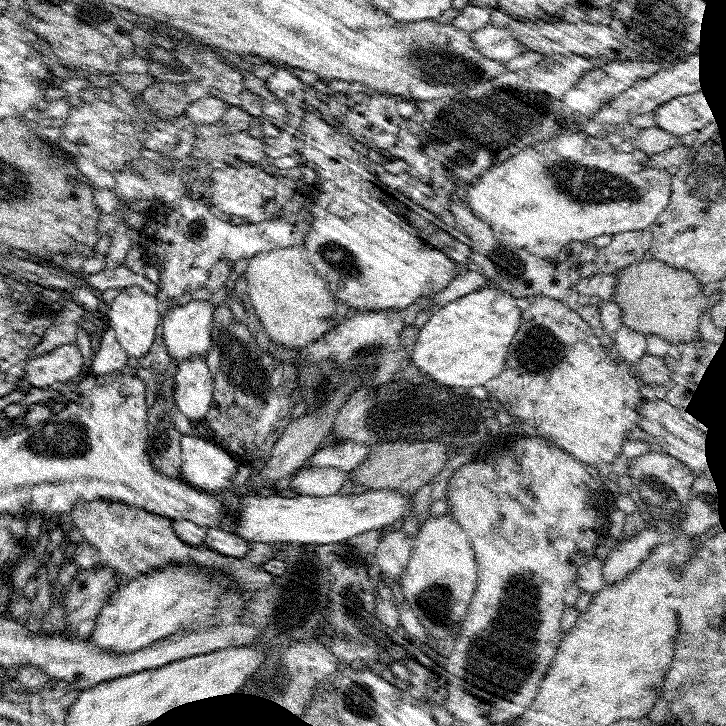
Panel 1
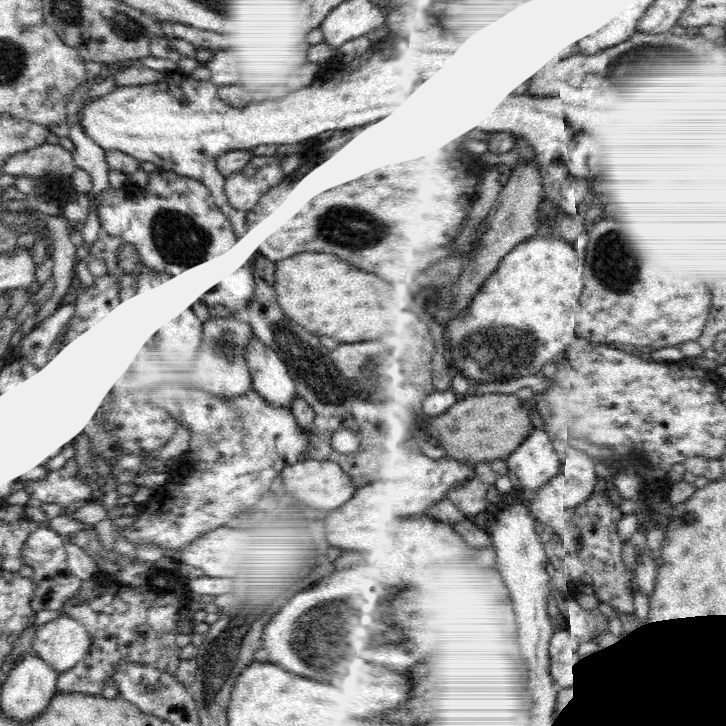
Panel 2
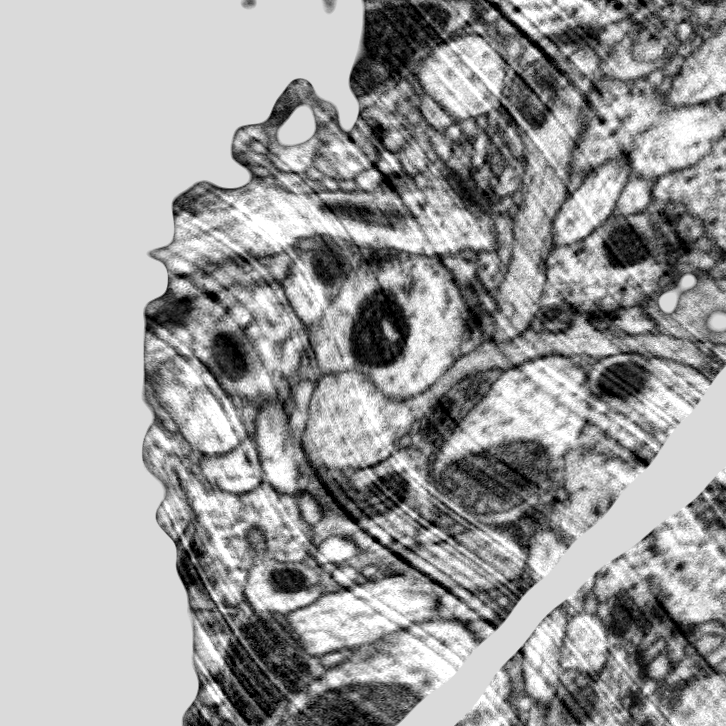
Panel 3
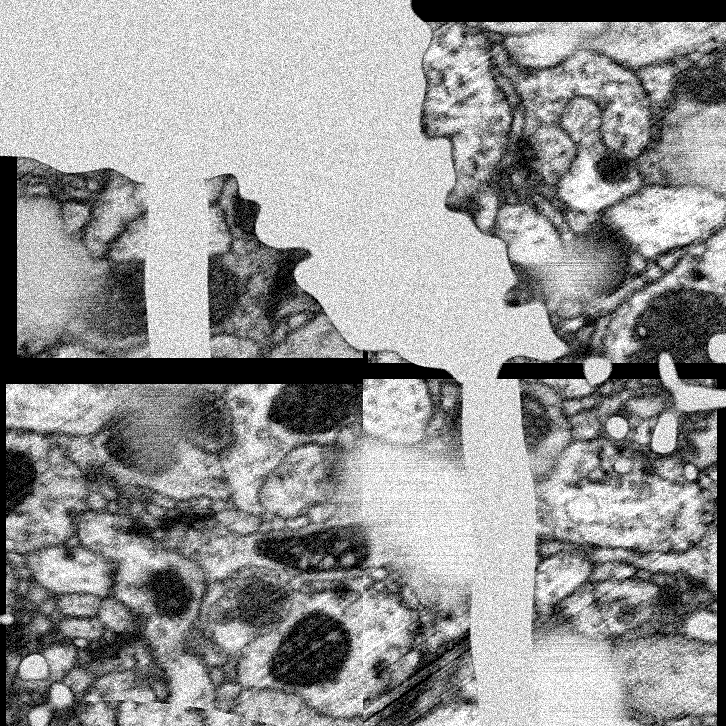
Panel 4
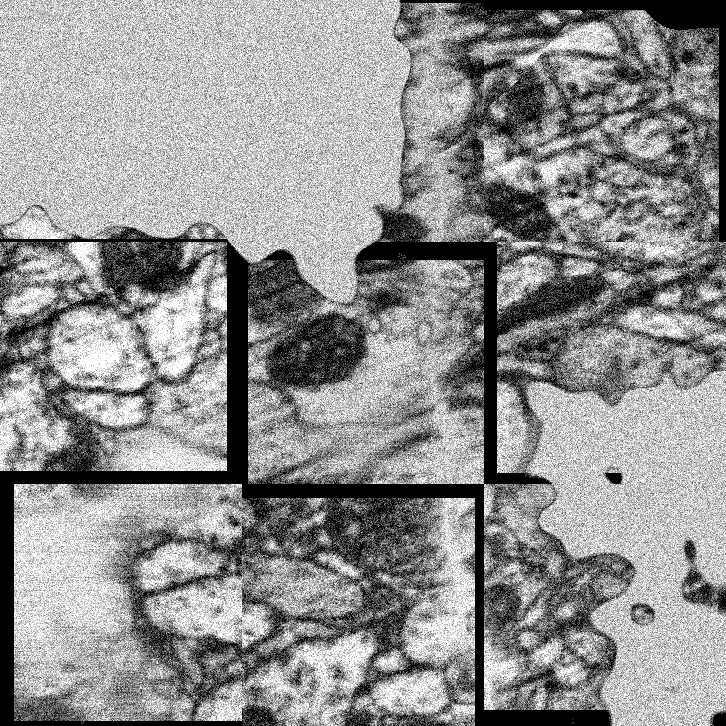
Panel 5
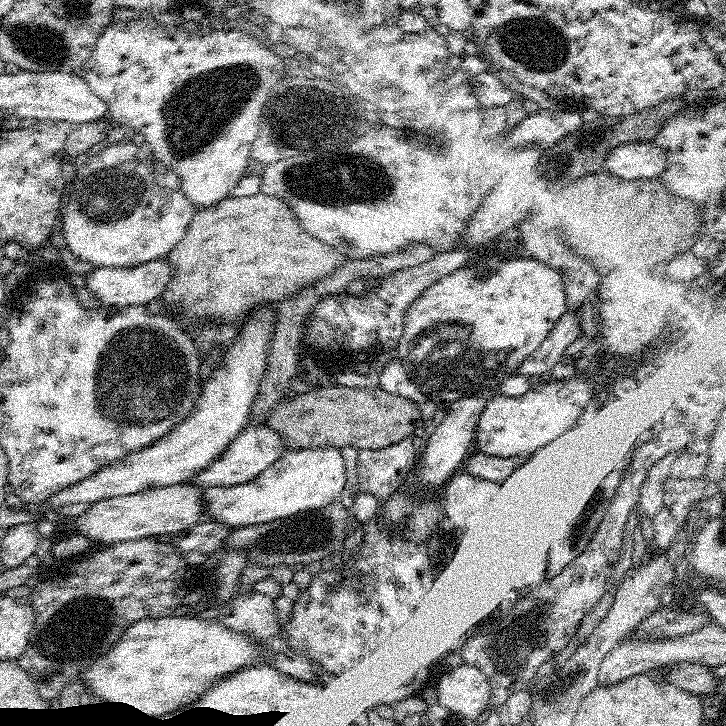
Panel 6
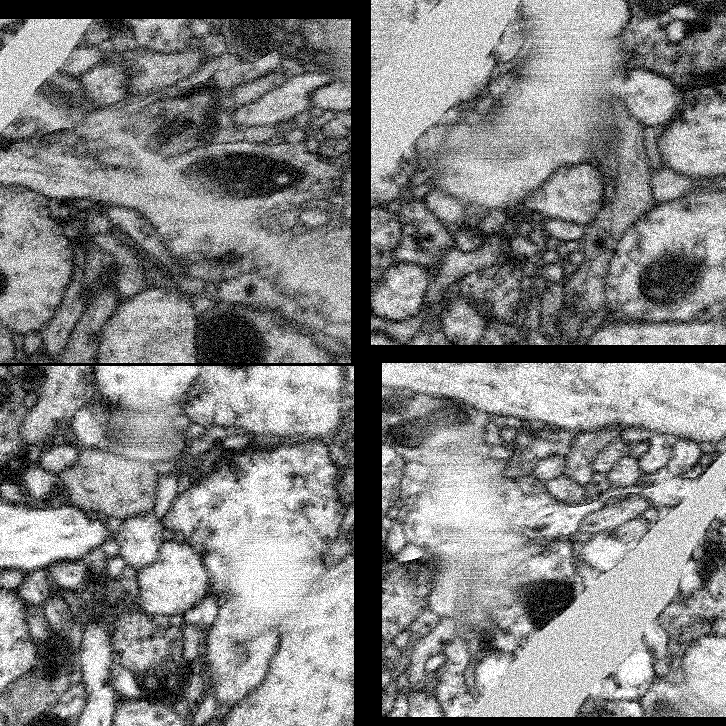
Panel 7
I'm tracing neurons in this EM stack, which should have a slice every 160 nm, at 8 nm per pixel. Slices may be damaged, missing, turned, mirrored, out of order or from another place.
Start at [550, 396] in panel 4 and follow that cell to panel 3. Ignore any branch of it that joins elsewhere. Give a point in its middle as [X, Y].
[551, 107]

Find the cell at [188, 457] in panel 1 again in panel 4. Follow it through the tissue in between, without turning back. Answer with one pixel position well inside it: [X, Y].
[599, 178]

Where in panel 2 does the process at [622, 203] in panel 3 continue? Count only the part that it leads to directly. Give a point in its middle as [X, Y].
[660, 18]

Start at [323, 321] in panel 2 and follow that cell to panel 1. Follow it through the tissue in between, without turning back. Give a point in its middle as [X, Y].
[283, 286]

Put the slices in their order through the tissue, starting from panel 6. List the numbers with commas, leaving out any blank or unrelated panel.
6, 5, 4, 3, 2, 7, 1

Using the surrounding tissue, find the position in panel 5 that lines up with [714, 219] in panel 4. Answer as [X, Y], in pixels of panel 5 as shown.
[285, 630]

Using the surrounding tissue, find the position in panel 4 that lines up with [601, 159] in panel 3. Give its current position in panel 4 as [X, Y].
[597, 514]

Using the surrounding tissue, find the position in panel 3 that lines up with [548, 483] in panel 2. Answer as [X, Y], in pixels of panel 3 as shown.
[578, 622]

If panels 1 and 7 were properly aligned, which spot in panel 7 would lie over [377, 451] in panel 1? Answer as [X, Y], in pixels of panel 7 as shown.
[109, 464]

